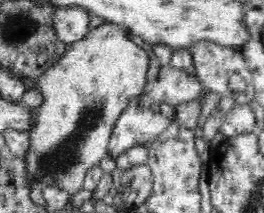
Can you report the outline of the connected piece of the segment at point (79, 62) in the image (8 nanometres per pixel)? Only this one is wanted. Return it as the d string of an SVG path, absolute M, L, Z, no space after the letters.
M106 22L96 28L90 28L85 37L68 43L61 59L45 69L39 77L30 79L28 89L35 87L43 95L41 106L31 110L31 127L27 134L29 150L23 159L26 180L40 183L42 188L55 185L69 195L75 196L86 187L90 169L100 165L101 159L108 157L109 143L121 115L126 112L131 99L139 97L145 81L149 56L147 52L128 37L121 26Z

